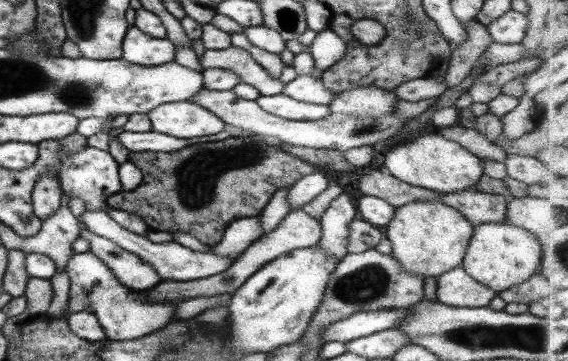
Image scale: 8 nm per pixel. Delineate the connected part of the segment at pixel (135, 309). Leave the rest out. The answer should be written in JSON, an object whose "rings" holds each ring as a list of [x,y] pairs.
{"rings":[[[74,253],[68,259],[64,271],[69,277],[69,290],[66,316],[89,309],[100,324],[106,340],[124,341],[139,339],[144,335],[162,330],[173,320],[175,305],[183,301],[174,298],[152,303],[143,298],[140,290],[126,287],[93,253]]]}

